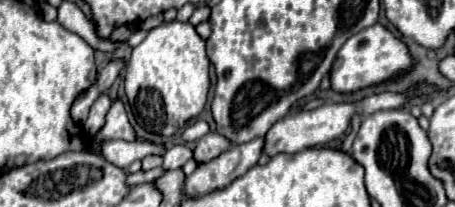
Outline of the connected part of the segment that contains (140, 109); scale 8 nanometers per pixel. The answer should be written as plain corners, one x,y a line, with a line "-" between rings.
164,22
148,32
138,44
124,74
124,90
136,122
154,134
172,136
190,118
198,116
206,104
210,88
210,62
206,42
198,36
190,22

